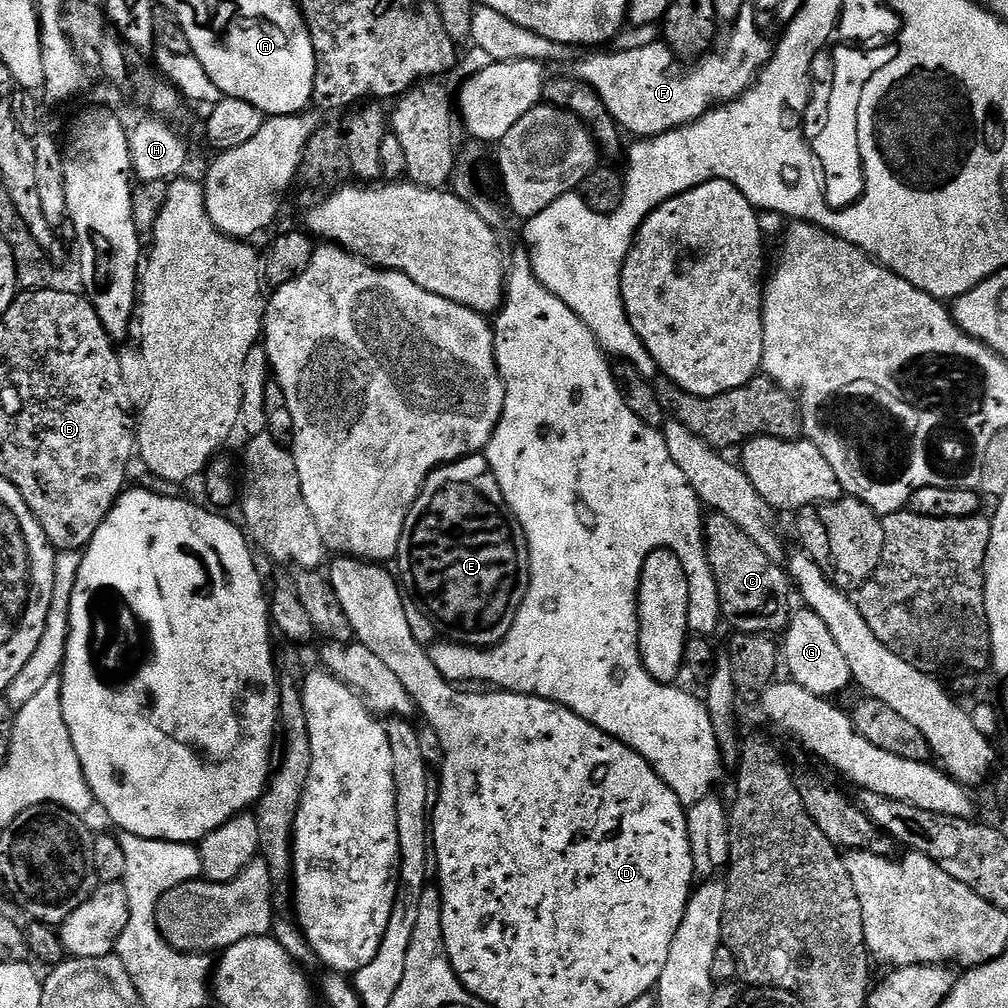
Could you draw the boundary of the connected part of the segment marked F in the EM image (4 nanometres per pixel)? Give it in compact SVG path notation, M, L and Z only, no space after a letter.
M745 6L741 9L736 19L731 21L729 28L732 29L729 30L728 37L724 40L724 49L721 52L712 50L701 56L689 67L692 69L688 73L679 72L676 69L678 58L673 54L671 48L663 42L657 42L657 44L644 44L641 48L628 46L623 51L600 50L595 54L585 55L588 56L585 60L580 58L575 61L575 79L586 82L592 87L598 94L598 98L602 98L606 110L629 137L651 138L673 132L676 128L695 124L711 109L743 96L755 84L760 71L770 64L774 44L773 41L771 44L760 33L760 28L756 25L756 16L758 17L758 12L755 7Z

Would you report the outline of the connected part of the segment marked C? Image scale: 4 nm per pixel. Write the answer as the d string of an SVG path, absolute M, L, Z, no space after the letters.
M712 514L703 521L702 535L704 548L708 551L708 561L718 586L720 595L719 611L733 624L736 632L763 632L765 634L780 634L788 627L790 607L788 608L788 592L790 577L783 567L776 565L777 561L766 555L758 545L741 530L730 518Z

